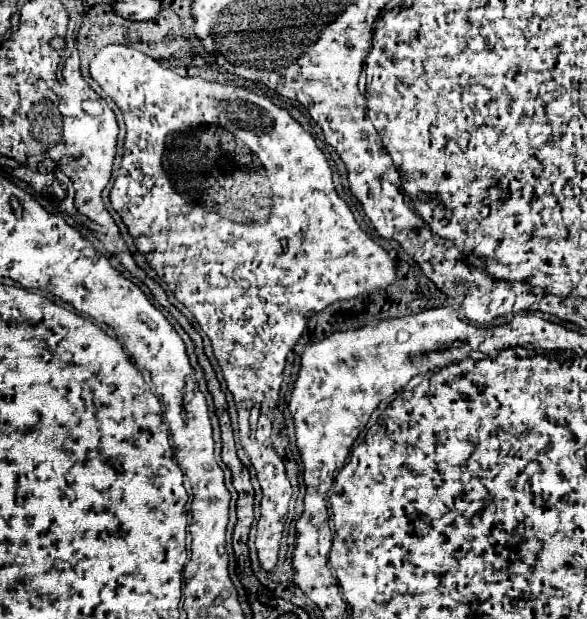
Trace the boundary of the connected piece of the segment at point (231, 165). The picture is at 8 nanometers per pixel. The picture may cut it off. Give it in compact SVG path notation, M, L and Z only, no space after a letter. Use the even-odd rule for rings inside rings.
M127 45L103 47L91 61L91 77L115 101L127 125L119 177L109 195L111 207L121 215L139 253L155 269L157 277L169 285L175 299L193 313L213 343L227 389L235 399L239 441L263 489L255 545L261 567L271 571L277 565L293 489L285 475L283 459L271 447L269 429L257 429L251 435L251 409L257 407L261 411L259 421L273 419L287 353L303 335L309 313L317 313L339 299L353 299L375 289L385 289L395 281L393 259L361 231L349 205L337 195L331 167L323 151L315 145L313 135L267 97L239 87L209 83L201 77L179 77L159 61ZM191 207L215 209L219 219L215 215L187 215ZM281 239L287 241L287 249L281 249Z

